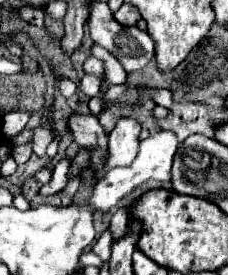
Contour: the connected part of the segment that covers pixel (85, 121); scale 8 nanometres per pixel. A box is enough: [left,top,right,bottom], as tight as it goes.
[70,114,108,170]

